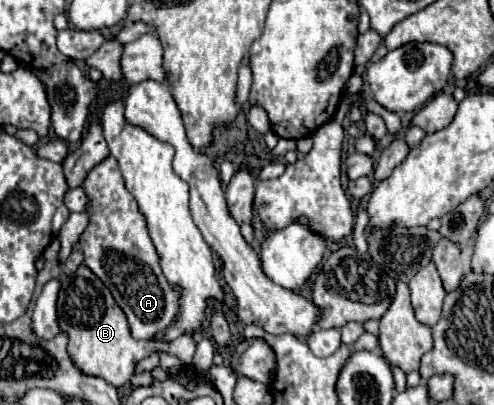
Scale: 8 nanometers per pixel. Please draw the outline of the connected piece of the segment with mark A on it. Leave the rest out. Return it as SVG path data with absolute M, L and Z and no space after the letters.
M107 156L103 162L99 162L87 174L83 190L89 198L85 210L89 214L89 226L79 236L85 266L111 290L115 302L129 320L131 336L151 340L175 318L179 308L179 304L175 304L175 296L179 296L179 292L167 284L159 268L159 256L149 238L143 214L123 184L117 160Z

